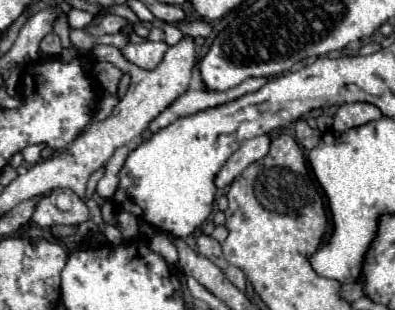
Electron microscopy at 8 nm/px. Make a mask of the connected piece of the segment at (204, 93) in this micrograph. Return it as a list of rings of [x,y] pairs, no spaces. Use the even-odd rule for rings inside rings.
[[[258,77],[258,79],[246,79],[242,81],[240,85],[228,89],[228,91],[208,91],[208,89],[196,89],[196,91],[186,91],[184,95],[180,95],[166,111],[162,111],[152,123],[150,127],[146,129],[146,133],[142,135],[142,143],[146,139],[150,139],[150,135],[154,135],[156,131],[168,127],[170,123],[174,123],[176,119],[182,119],[186,115],[194,115],[198,111],[204,111],[208,107],[218,107],[218,105],[224,105],[224,103],[230,103],[242,95],[248,95],[248,93],[254,93],[258,91],[260,87],[264,87],[268,83],[266,77]]]

